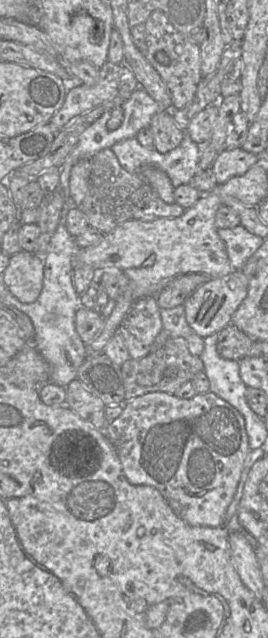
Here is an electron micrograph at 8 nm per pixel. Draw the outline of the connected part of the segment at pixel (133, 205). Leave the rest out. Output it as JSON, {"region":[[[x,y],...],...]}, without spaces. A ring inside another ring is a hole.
{"region":[[[111,148],[104,149],[89,159],[88,191],[79,209],[85,214],[90,227],[105,235],[129,220],[151,221],[158,218],[175,218],[186,209],[175,203],[164,202],[141,173],[129,173],[120,165]]]}

